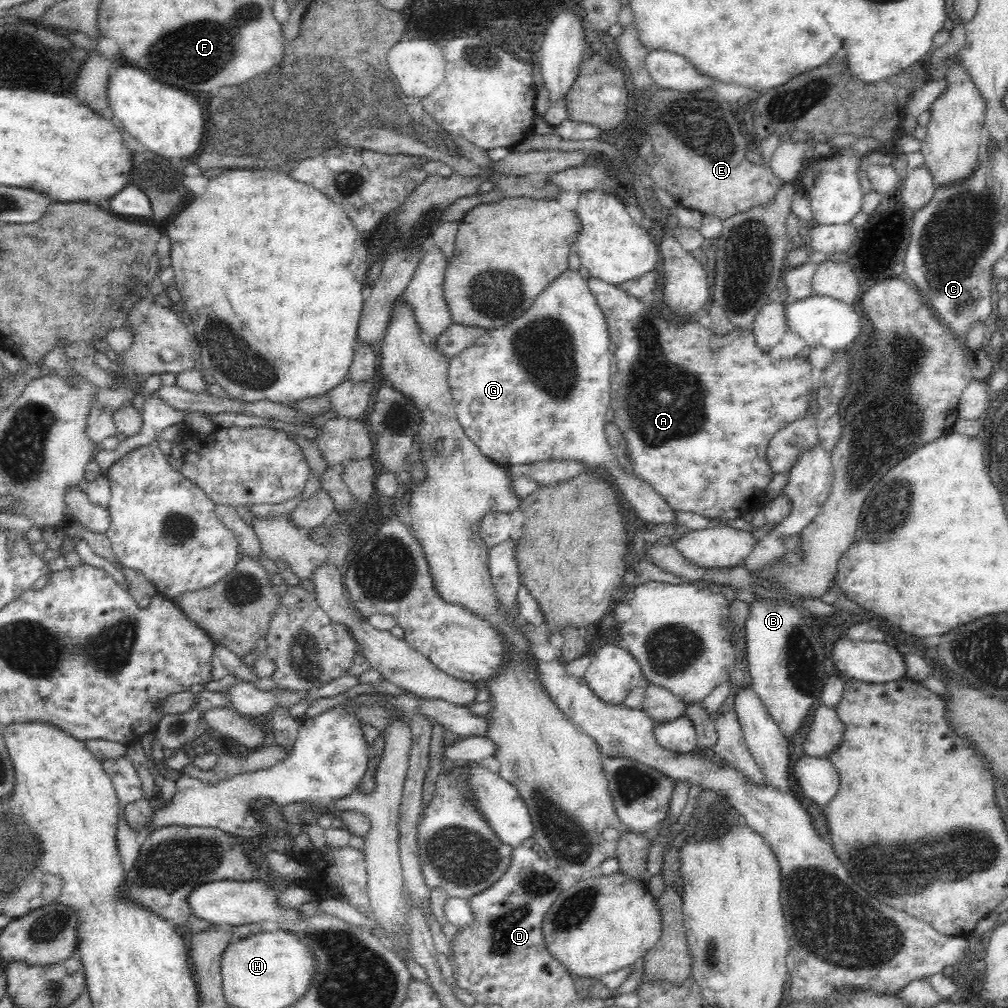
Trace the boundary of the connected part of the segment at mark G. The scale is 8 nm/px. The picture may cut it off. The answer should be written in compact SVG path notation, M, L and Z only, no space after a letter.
M571 269L564 270L557 280L554 280L548 285L541 295L534 301L530 308L523 312L516 320L512 320L496 330L487 330L483 336L480 336L476 343L466 351L460 352L449 359L449 373L448 382L451 390L452 398L457 410L457 419L466 436L480 449L480 452L490 459L490 461L502 465L504 467L514 466L517 464L532 464L535 462L544 462L547 460L570 460L578 461L586 468L599 468L600 474L605 472L607 474L608 482L614 485L618 494L626 498L630 506L638 513L638 518L642 518L646 522L647 527L656 524L668 524L668 522L677 522L674 519L673 508L666 502L659 492L656 492L650 484L642 481L636 476L632 470L626 468L621 456L608 444L608 439L605 431L606 412L610 408L611 392L610 392L610 375L611 375L611 358L612 353L609 351L611 348L609 342L609 332L604 315L594 295L590 292L587 281L582 278L578 271Z

